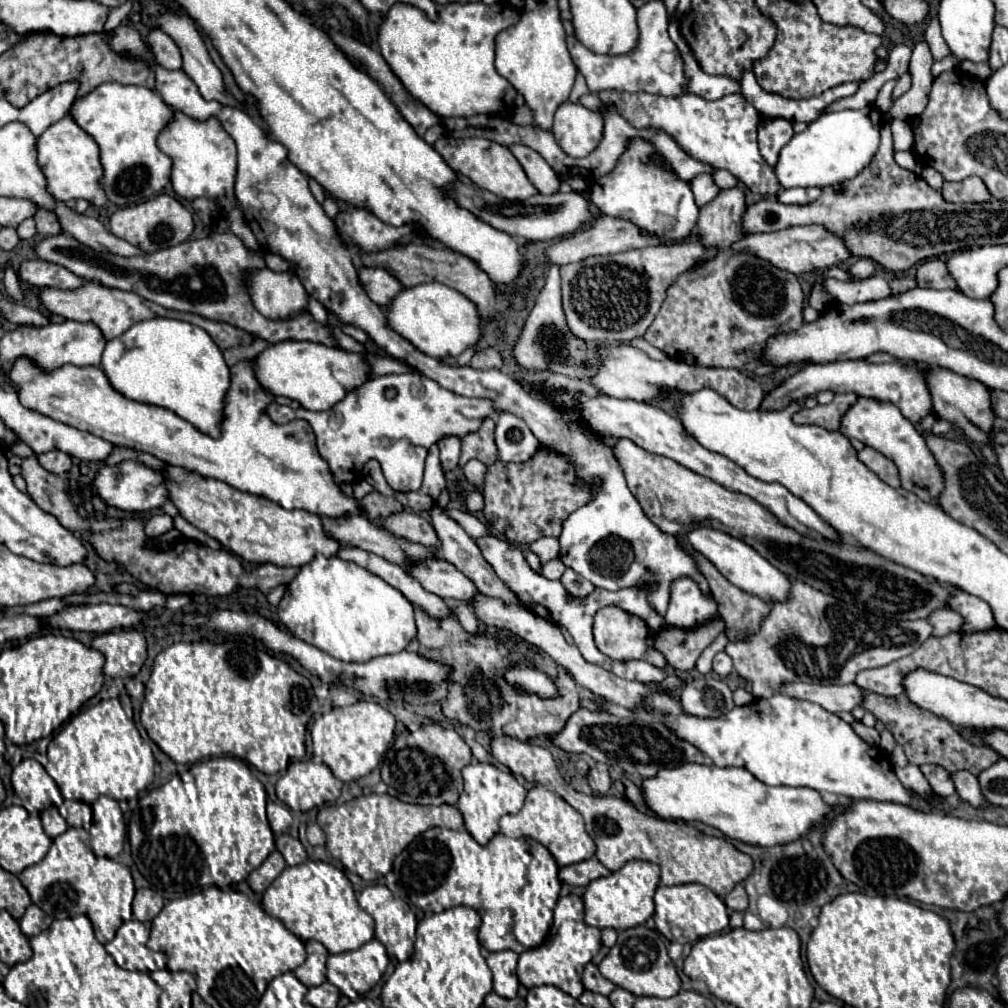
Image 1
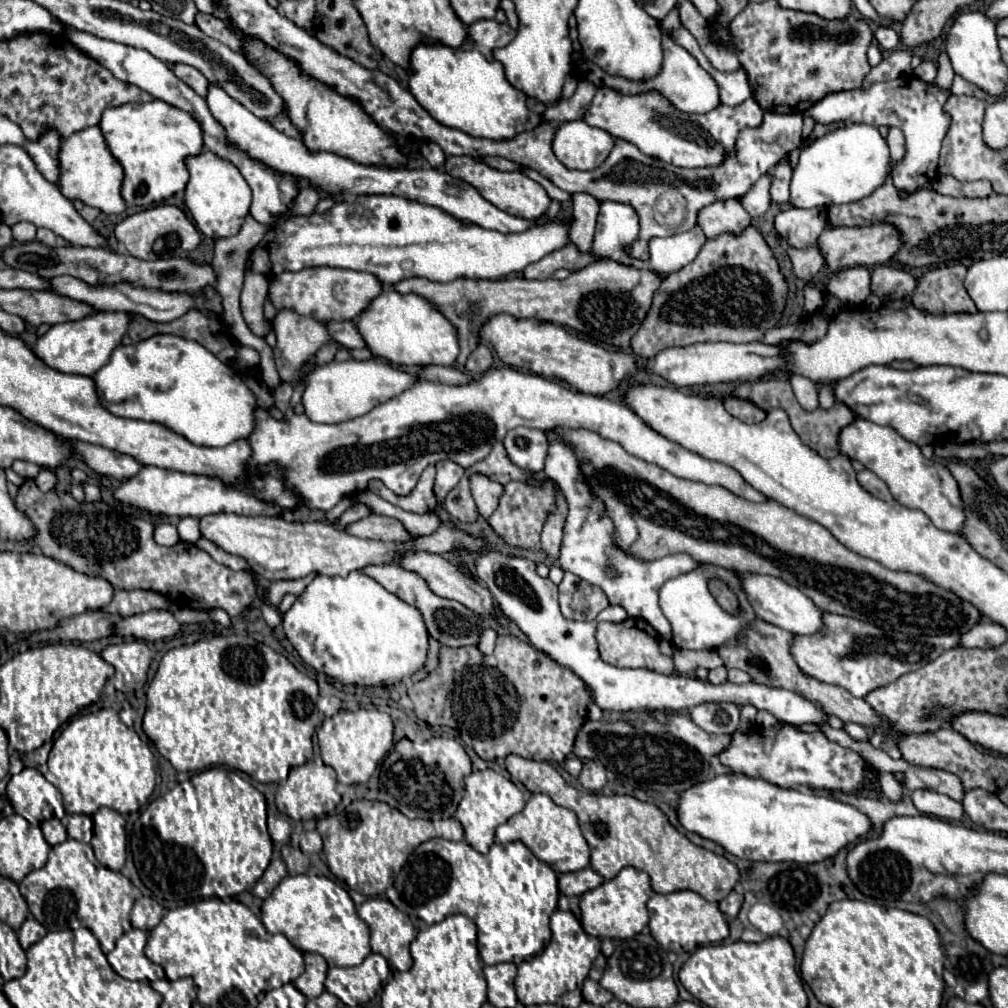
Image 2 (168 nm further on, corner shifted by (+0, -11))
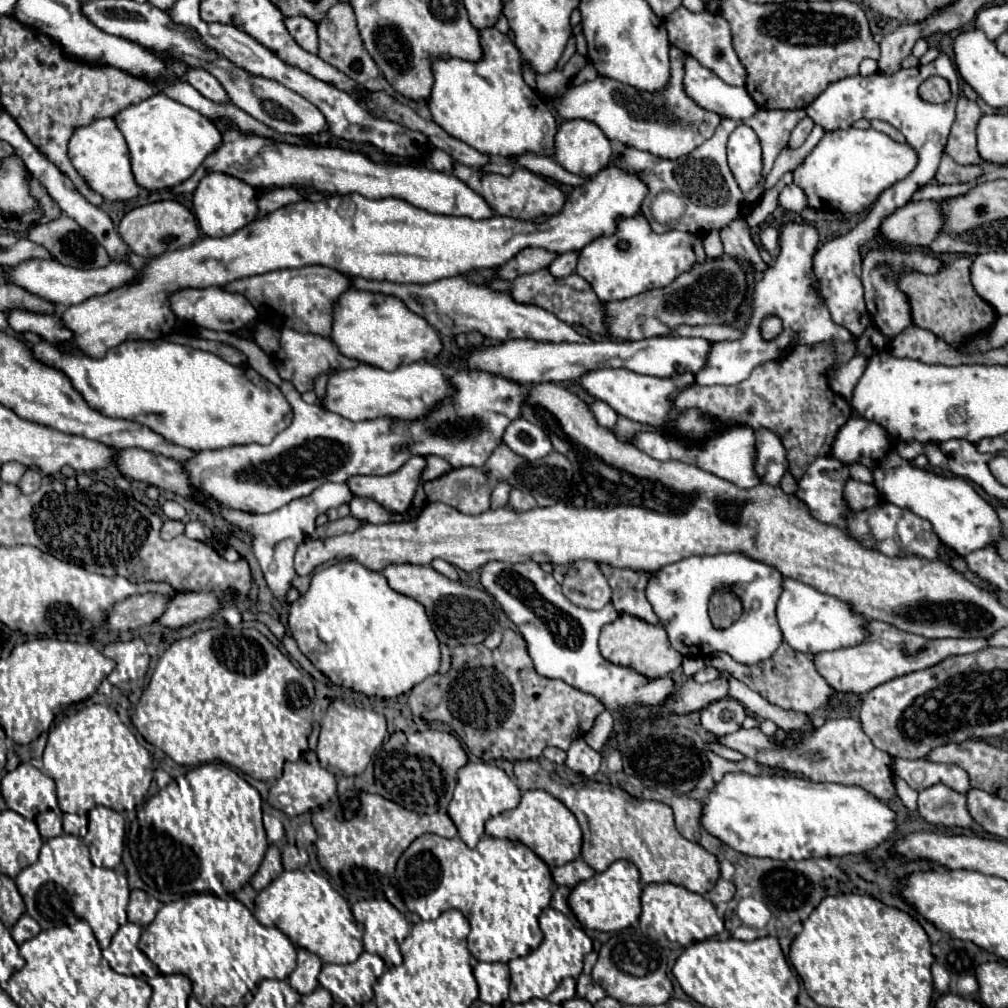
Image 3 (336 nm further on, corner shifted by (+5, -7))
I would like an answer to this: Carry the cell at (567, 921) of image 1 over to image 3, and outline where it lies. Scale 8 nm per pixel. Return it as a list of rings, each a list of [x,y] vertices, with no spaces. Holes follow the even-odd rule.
[[[551,906],[545,908],[543,914],[539,916],[539,926],[543,930],[541,946],[529,952],[527,956],[509,962],[511,970],[509,1000],[513,1004],[527,1002],[529,998],[541,998],[553,1004],[561,1004],[565,1000],[575,998],[575,980],[583,970],[583,958],[593,950],[591,938],[579,926],[575,926],[565,914]]]

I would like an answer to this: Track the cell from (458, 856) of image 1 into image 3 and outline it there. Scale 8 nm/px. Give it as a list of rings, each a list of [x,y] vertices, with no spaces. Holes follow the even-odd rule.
[[[423,834],[401,854],[395,878],[397,890],[405,906],[411,912],[419,914],[423,920],[435,920],[441,912],[451,908],[463,912],[470,924],[468,949],[479,962],[509,962],[513,958],[533,952],[543,940],[543,932],[539,928],[539,914],[551,902],[551,870],[533,850],[529,850],[521,842],[483,836],[479,852],[477,848],[467,848],[459,836],[443,838],[437,834]]]

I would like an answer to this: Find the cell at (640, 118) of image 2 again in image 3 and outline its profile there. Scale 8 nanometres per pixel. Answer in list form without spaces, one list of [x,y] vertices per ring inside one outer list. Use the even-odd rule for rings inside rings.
[[[671,48],[671,78],[659,92],[637,90],[629,84],[597,76],[593,82],[583,82],[581,86],[571,86],[565,94],[553,100],[557,112],[571,120],[583,118],[595,122],[611,142],[633,146],[637,150],[651,152],[665,160],[677,160],[691,154],[697,146],[713,136],[713,130],[721,122],[721,116],[699,108],[683,92],[683,52]]]

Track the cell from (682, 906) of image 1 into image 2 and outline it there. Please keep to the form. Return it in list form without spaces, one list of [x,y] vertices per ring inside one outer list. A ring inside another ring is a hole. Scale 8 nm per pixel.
[[[678,890],[672,894],[652,894],[648,900],[648,914],[650,914],[650,932],[658,944],[666,950],[682,954],[694,952],[698,946],[716,944],[729,936],[729,926],[724,914],[718,910],[718,904],[706,902],[700,894],[692,890]]]

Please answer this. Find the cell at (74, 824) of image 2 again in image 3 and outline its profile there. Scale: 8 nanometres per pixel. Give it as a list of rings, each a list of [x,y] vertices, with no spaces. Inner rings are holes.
[[[64,813],[62,827],[66,834],[84,837],[88,831],[88,818],[85,815]]]

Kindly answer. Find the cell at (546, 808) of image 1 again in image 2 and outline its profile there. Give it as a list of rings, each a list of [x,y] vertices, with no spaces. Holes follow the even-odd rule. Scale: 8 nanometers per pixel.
[[[532,794],[532,798],[526,802],[522,812],[514,814],[508,822],[496,828],[496,838],[502,844],[516,842],[516,840],[526,844],[534,852],[534,856],[546,862],[556,874],[576,872],[590,866],[590,848],[580,832],[576,814],[568,808],[554,804],[552,798],[546,794]]]

